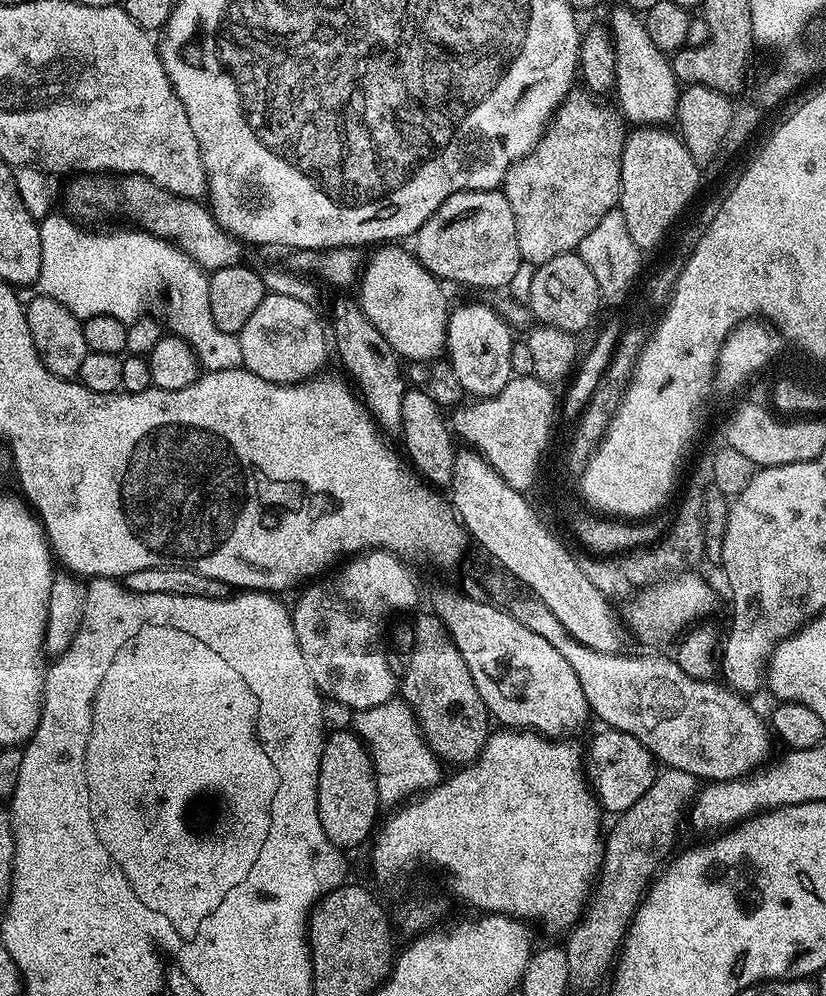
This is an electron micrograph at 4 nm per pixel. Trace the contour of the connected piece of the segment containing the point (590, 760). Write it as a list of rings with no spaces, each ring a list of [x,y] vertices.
[[[605,727],[586,748],[586,775],[592,785],[596,799],[600,801],[605,813],[619,814],[630,810],[650,786],[654,786],[658,775],[658,761],[650,750],[634,734],[626,734],[622,730]]]

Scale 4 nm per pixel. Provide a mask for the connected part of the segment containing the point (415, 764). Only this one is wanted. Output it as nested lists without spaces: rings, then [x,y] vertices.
[[[393,698],[382,702],[382,706],[359,709],[355,716],[354,731],[364,741],[368,756],[372,759],[372,773],[376,775],[376,793],[381,805],[403,805],[409,798],[423,794],[441,783],[441,761],[424,740],[412,708],[403,699]]]

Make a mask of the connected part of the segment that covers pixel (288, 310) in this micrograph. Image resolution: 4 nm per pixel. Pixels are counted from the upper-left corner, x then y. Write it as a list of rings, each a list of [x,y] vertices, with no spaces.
[[[268,292],[261,304],[254,310],[254,315],[242,326],[238,334],[242,350],[242,365],[249,368],[258,378],[266,378],[266,382],[275,384],[298,384],[301,380],[313,377],[324,364],[328,352],[330,356],[330,340],[324,337],[324,324],[320,321],[317,309],[306,302],[297,302],[295,298],[286,298],[286,294]]]

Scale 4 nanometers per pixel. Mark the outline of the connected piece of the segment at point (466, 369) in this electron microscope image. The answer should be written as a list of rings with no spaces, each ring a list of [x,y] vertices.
[[[468,304],[451,311],[445,344],[448,361],[452,365],[465,393],[486,399],[502,392],[512,378],[511,346],[514,336],[511,328],[491,306]]]

